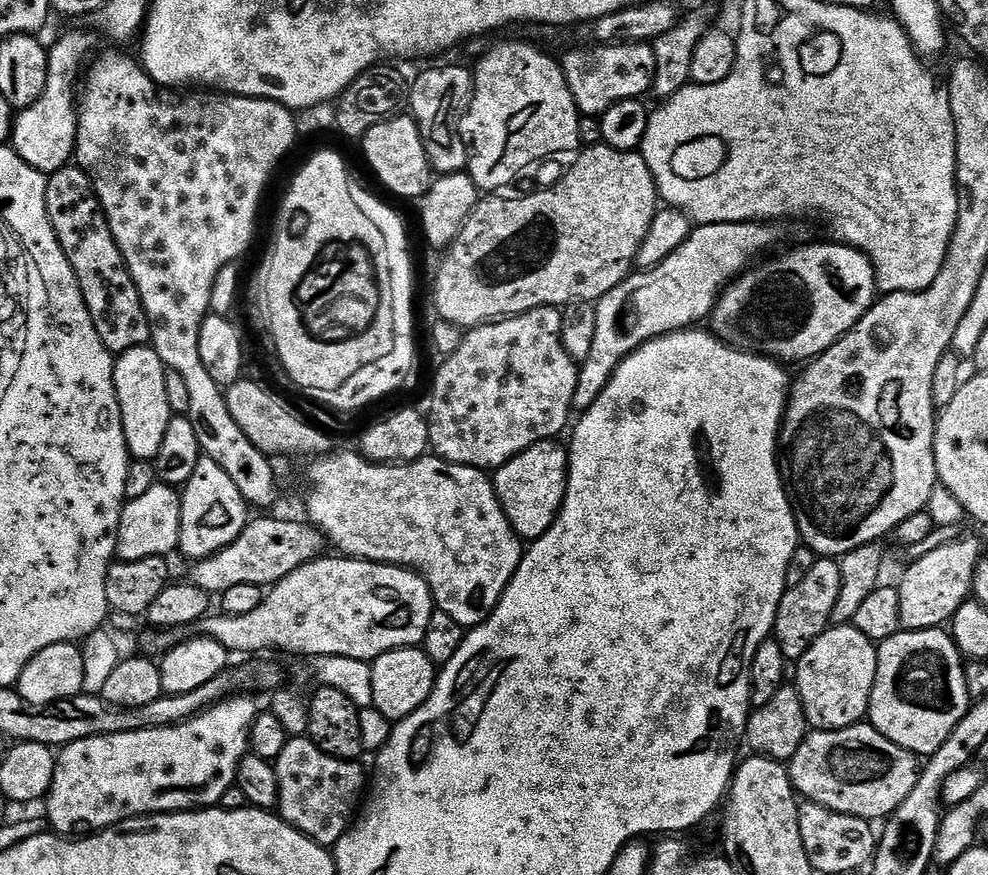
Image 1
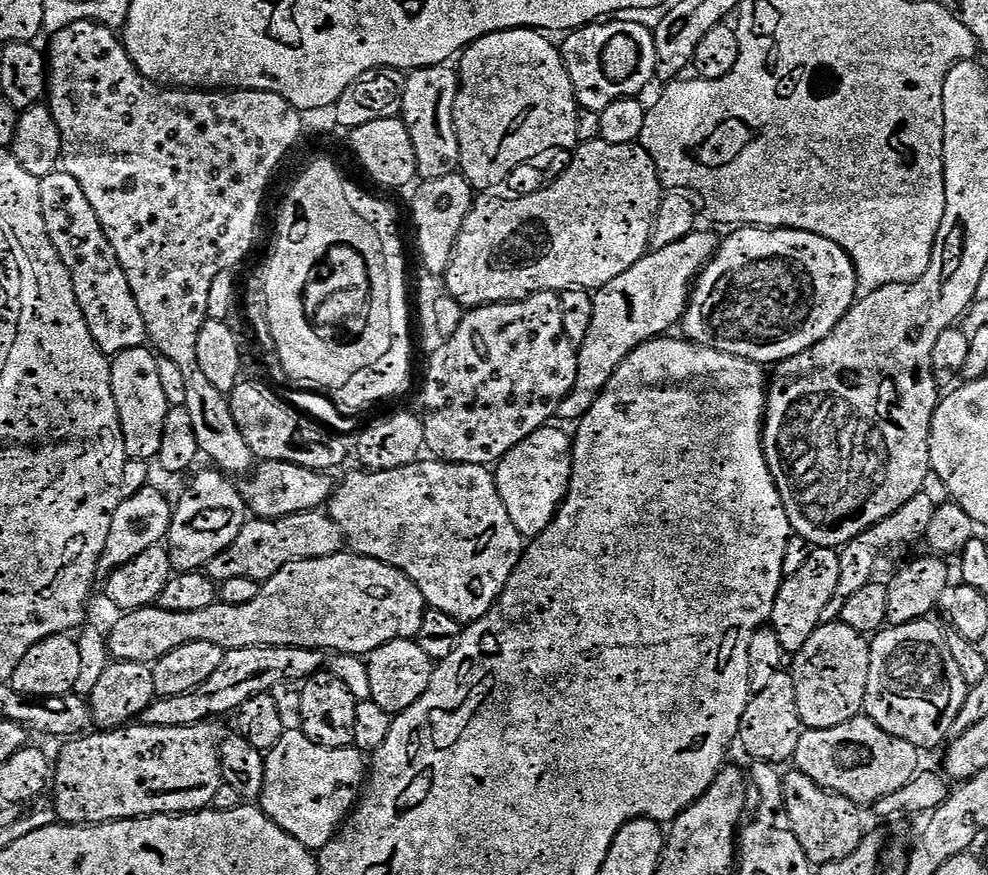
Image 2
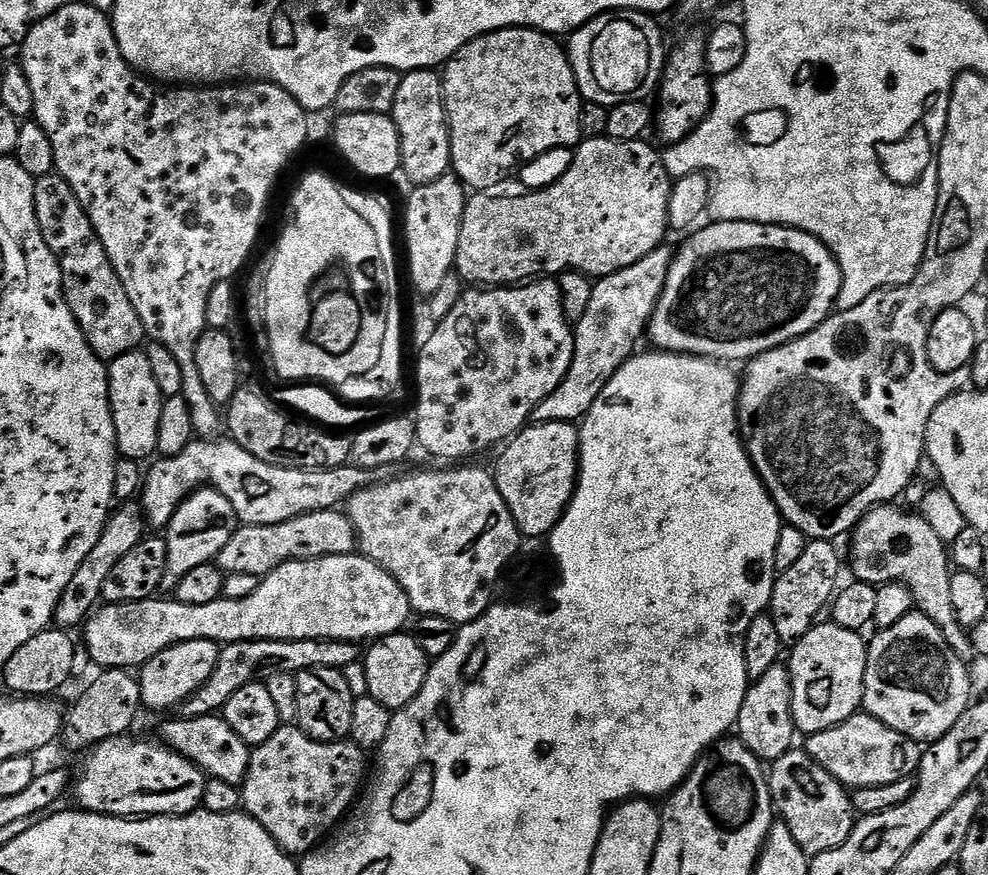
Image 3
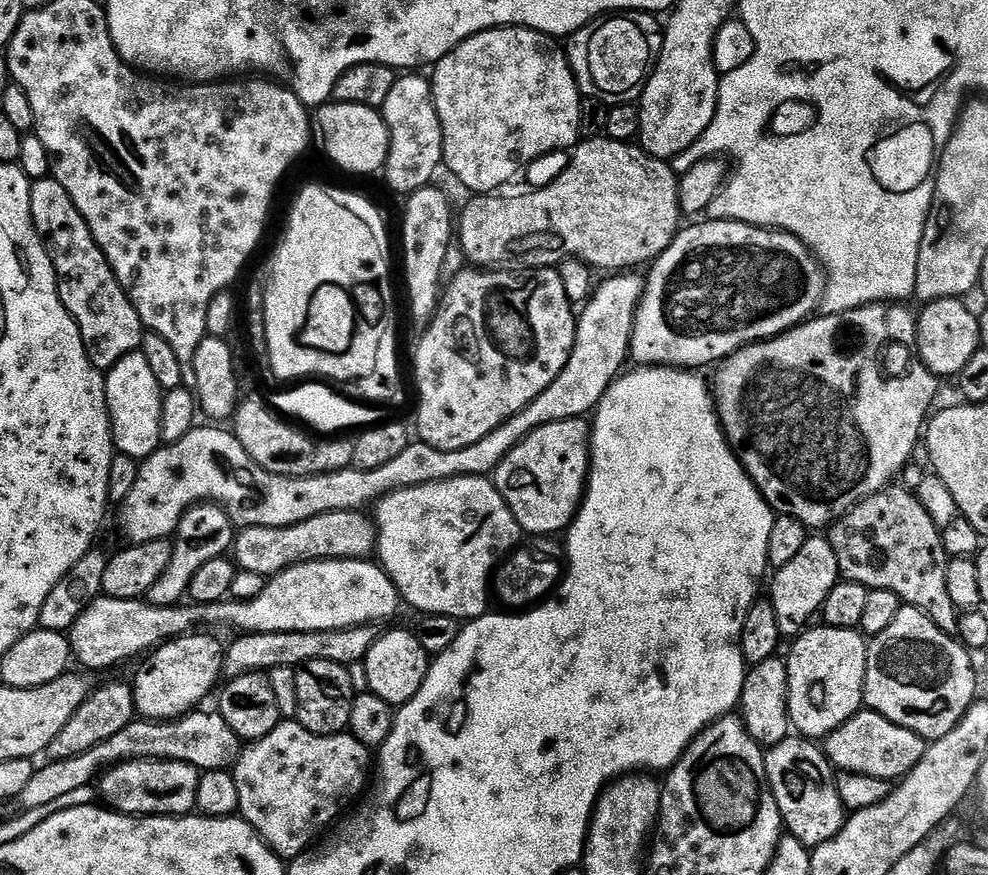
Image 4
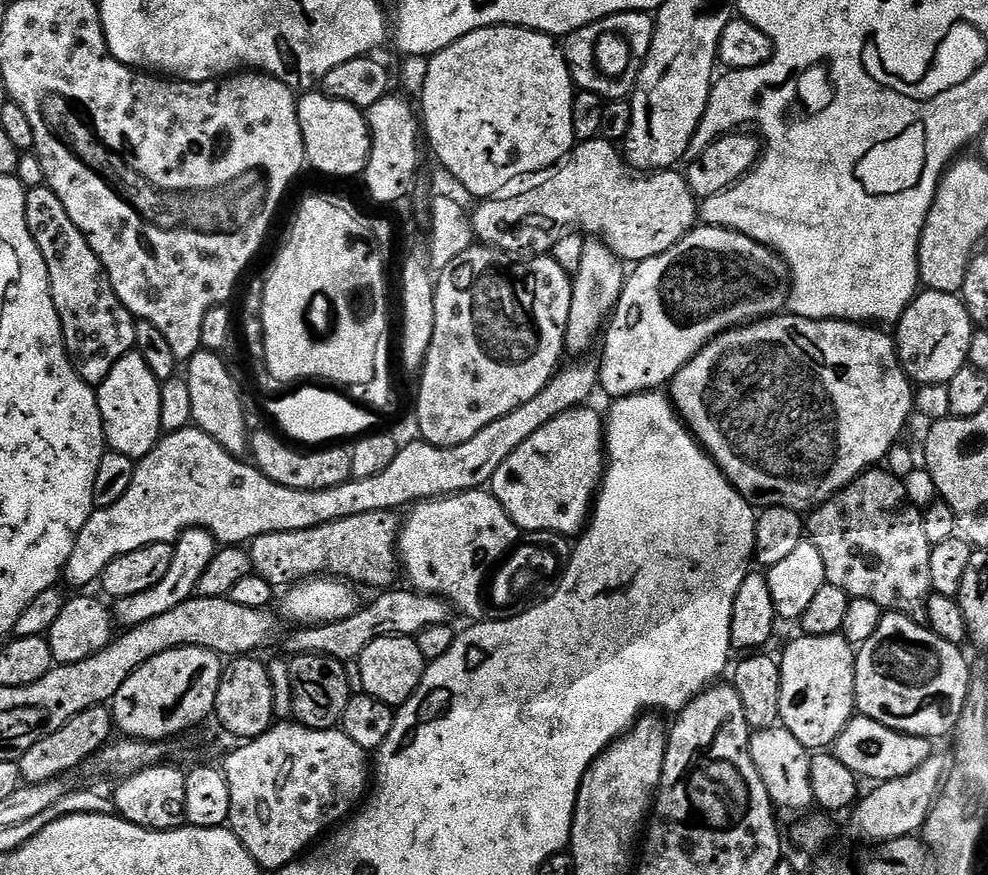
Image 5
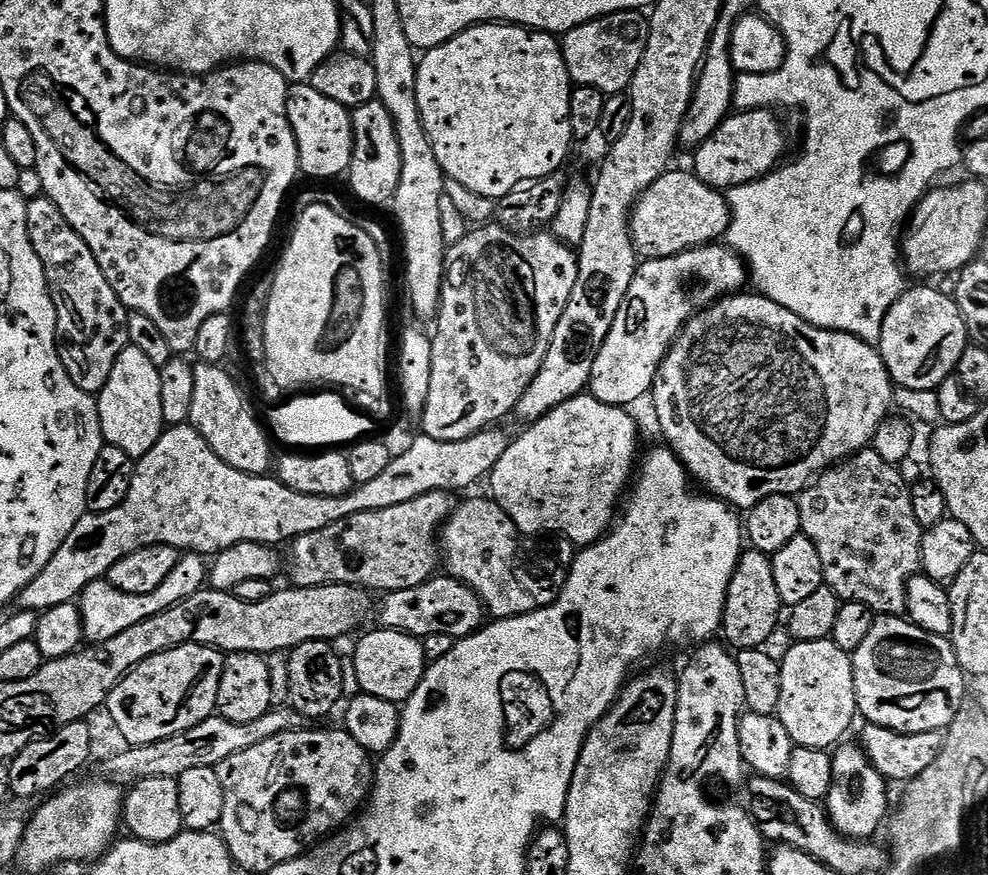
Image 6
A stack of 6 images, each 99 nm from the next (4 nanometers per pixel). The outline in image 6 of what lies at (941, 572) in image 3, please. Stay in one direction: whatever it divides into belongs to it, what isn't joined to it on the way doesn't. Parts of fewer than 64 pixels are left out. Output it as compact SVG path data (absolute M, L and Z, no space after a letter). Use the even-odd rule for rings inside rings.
M872 446L864 449L863 452L856 453L855 456L848 457L838 464L832 465L826 471L821 472L798 497L798 510L800 511L800 530L803 535L809 536L814 542L814 546L818 546L818 558L822 558L822 574L827 588L834 590L834 594L842 602L862 602L873 613L883 614L885 616L903 617L907 613L906 606L906 586L910 582L912 576L917 575L921 571L920 567L920 547L922 546L922 538L925 529L921 528L918 518L914 518L914 506L912 505L912 493L910 485L908 485L899 473L897 465L886 462L880 458Z

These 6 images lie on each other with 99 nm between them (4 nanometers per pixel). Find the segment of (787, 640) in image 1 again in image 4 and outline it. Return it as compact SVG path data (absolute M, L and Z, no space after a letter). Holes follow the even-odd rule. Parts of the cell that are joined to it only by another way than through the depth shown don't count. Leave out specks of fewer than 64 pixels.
M820 534L809 535L806 546L798 550L798 555L792 561L786 562L786 566L775 569L771 576L770 599L774 606L774 614L778 614L781 637L784 638L799 636L815 621L812 620L815 616L817 619L830 590L834 590L834 586L842 579L838 558L834 558L834 546Z

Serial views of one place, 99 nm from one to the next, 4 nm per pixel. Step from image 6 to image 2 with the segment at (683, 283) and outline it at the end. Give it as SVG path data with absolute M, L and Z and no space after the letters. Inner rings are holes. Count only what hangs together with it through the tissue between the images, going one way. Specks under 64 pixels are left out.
M740 226L732 232L728 237L719 241L719 248L712 255L712 259L698 273L694 283L690 288L690 299L688 307L684 309L682 317L683 335L687 337L693 344L703 344L710 346L719 352L725 352L731 356L737 356L743 360L751 360L753 364L761 366L775 366L782 360L794 358L794 354L802 354L806 350L810 350L810 346L814 346L818 342L822 342L822 338L826 338L834 330L834 326L838 326L838 322L842 322L842 318L852 309L853 304L858 299L858 289L856 286L856 267L852 264L852 259L848 256L846 250L842 250L842 246L838 246L834 242L830 242L826 238L822 238L818 234L810 234L803 232L797 228L762 228L759 226Z

